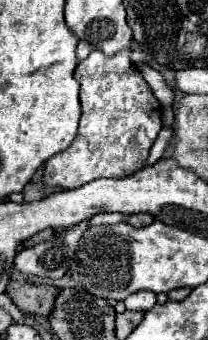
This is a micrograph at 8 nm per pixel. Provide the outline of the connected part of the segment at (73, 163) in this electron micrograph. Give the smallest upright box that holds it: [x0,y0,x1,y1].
[43,50,163,190]

